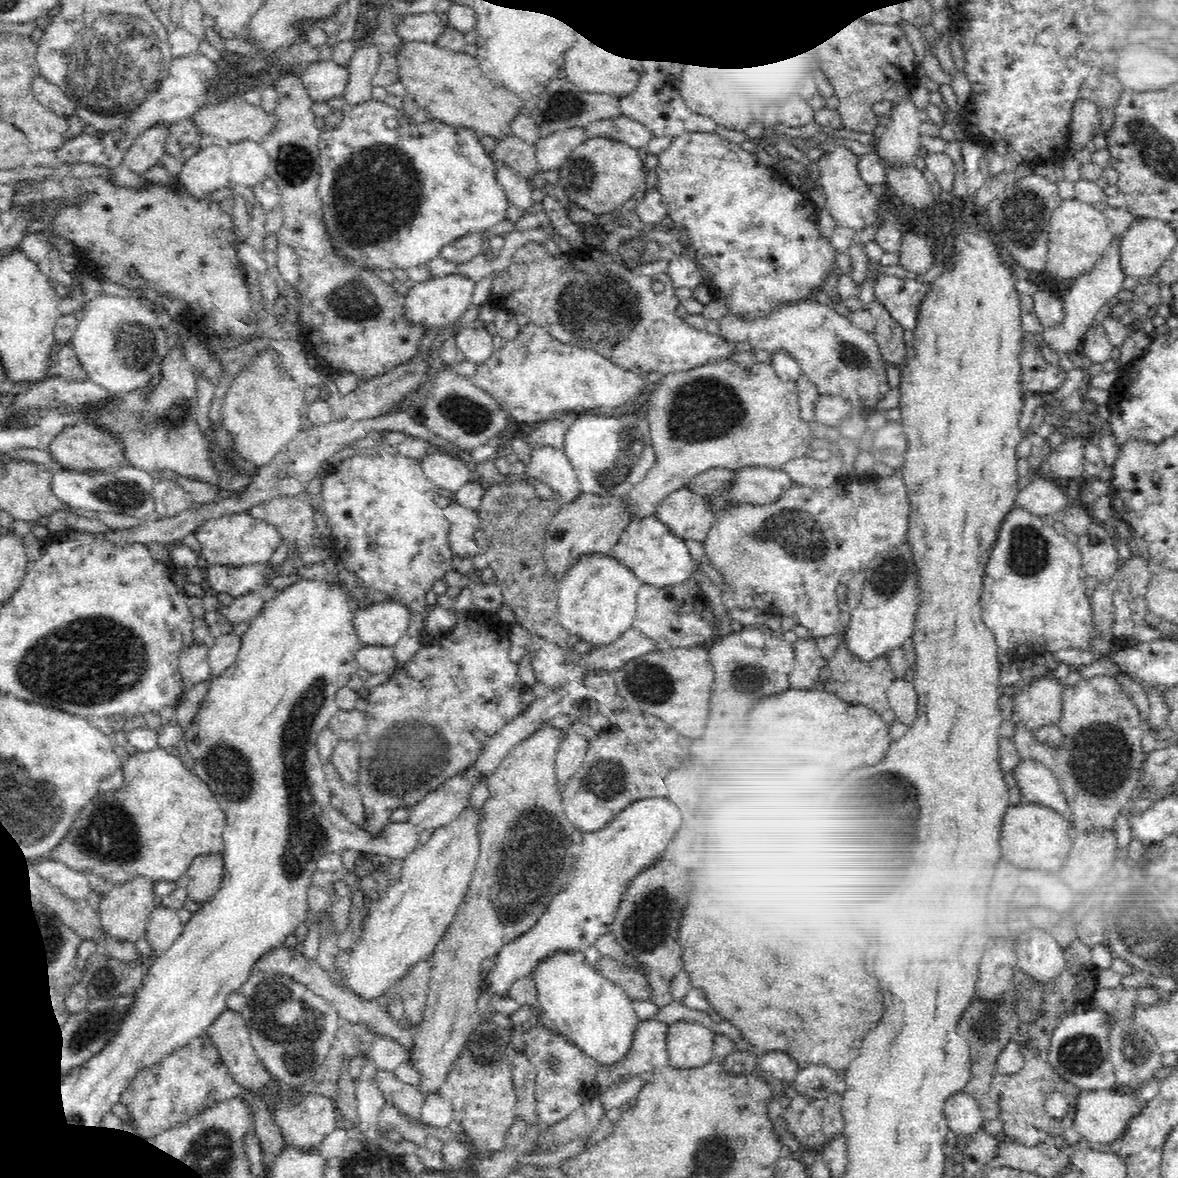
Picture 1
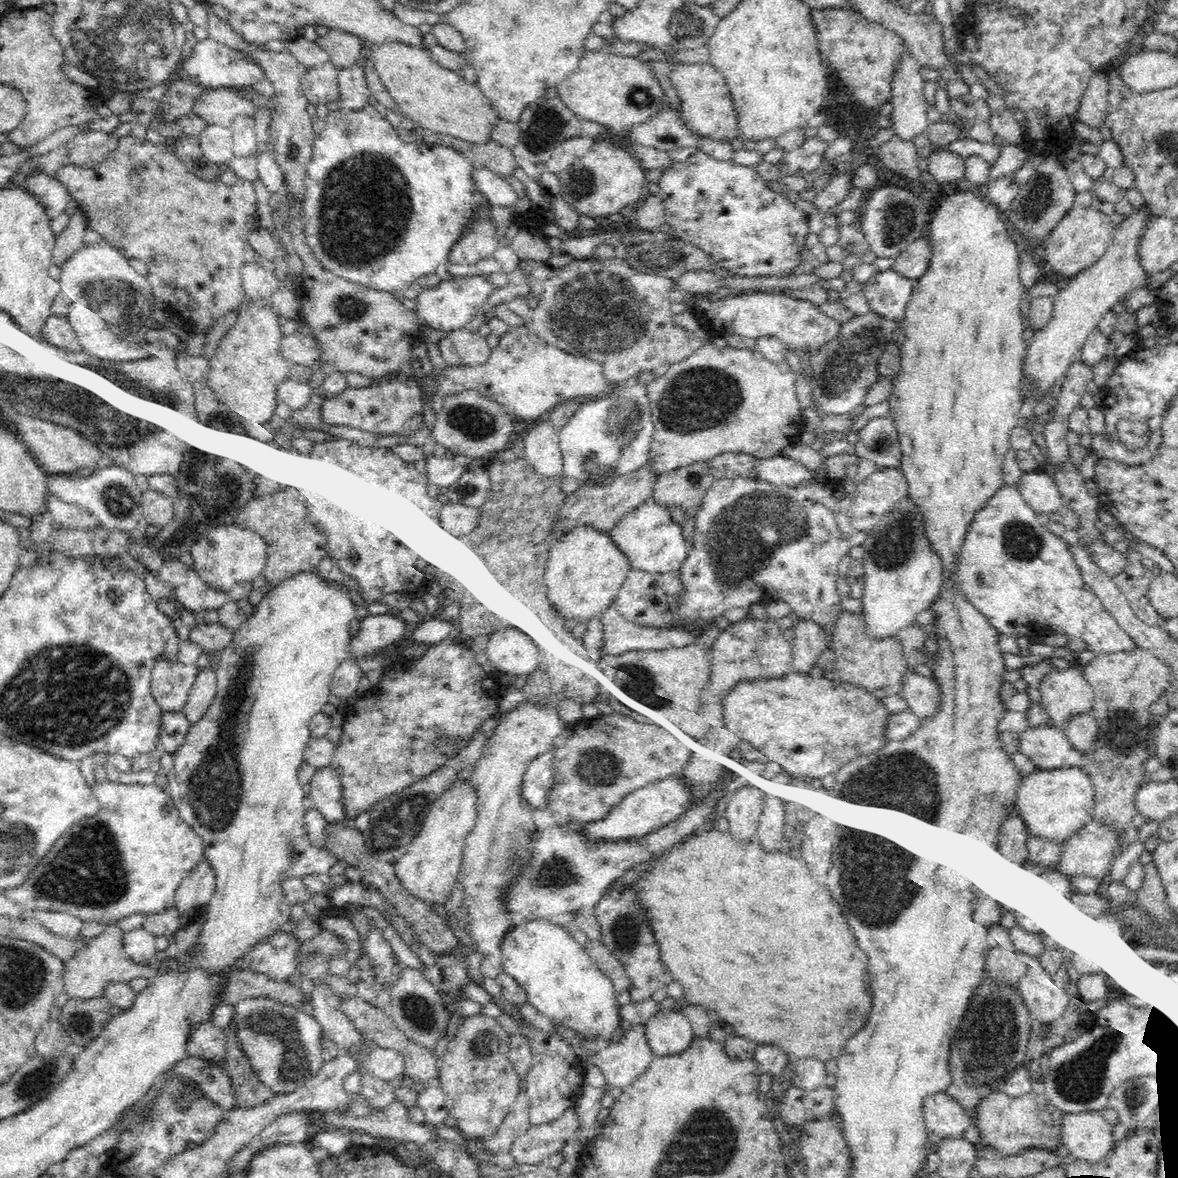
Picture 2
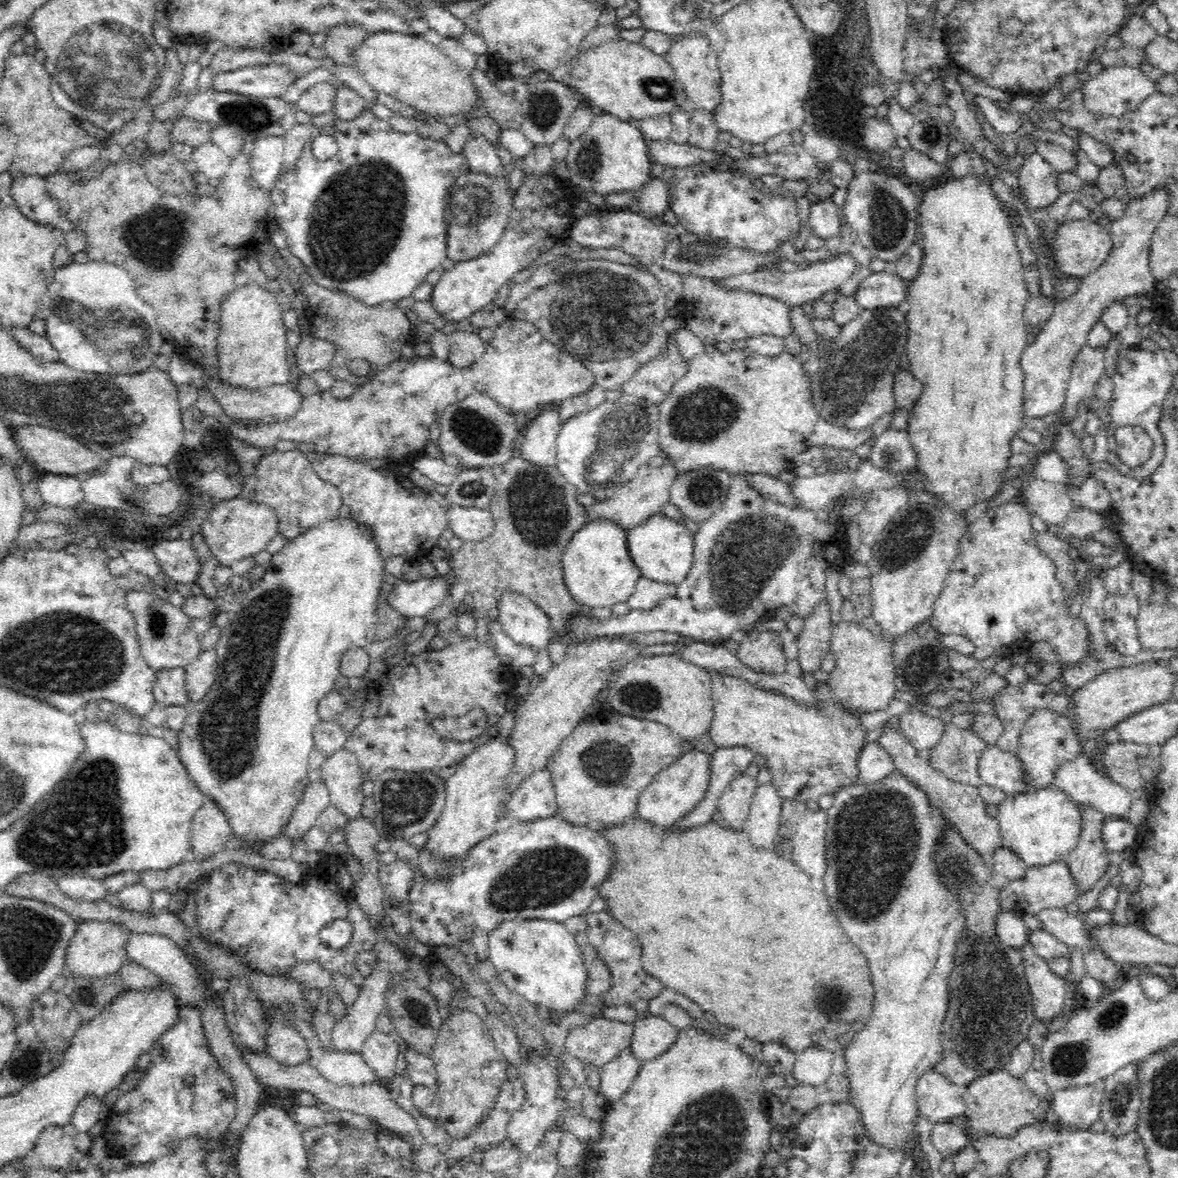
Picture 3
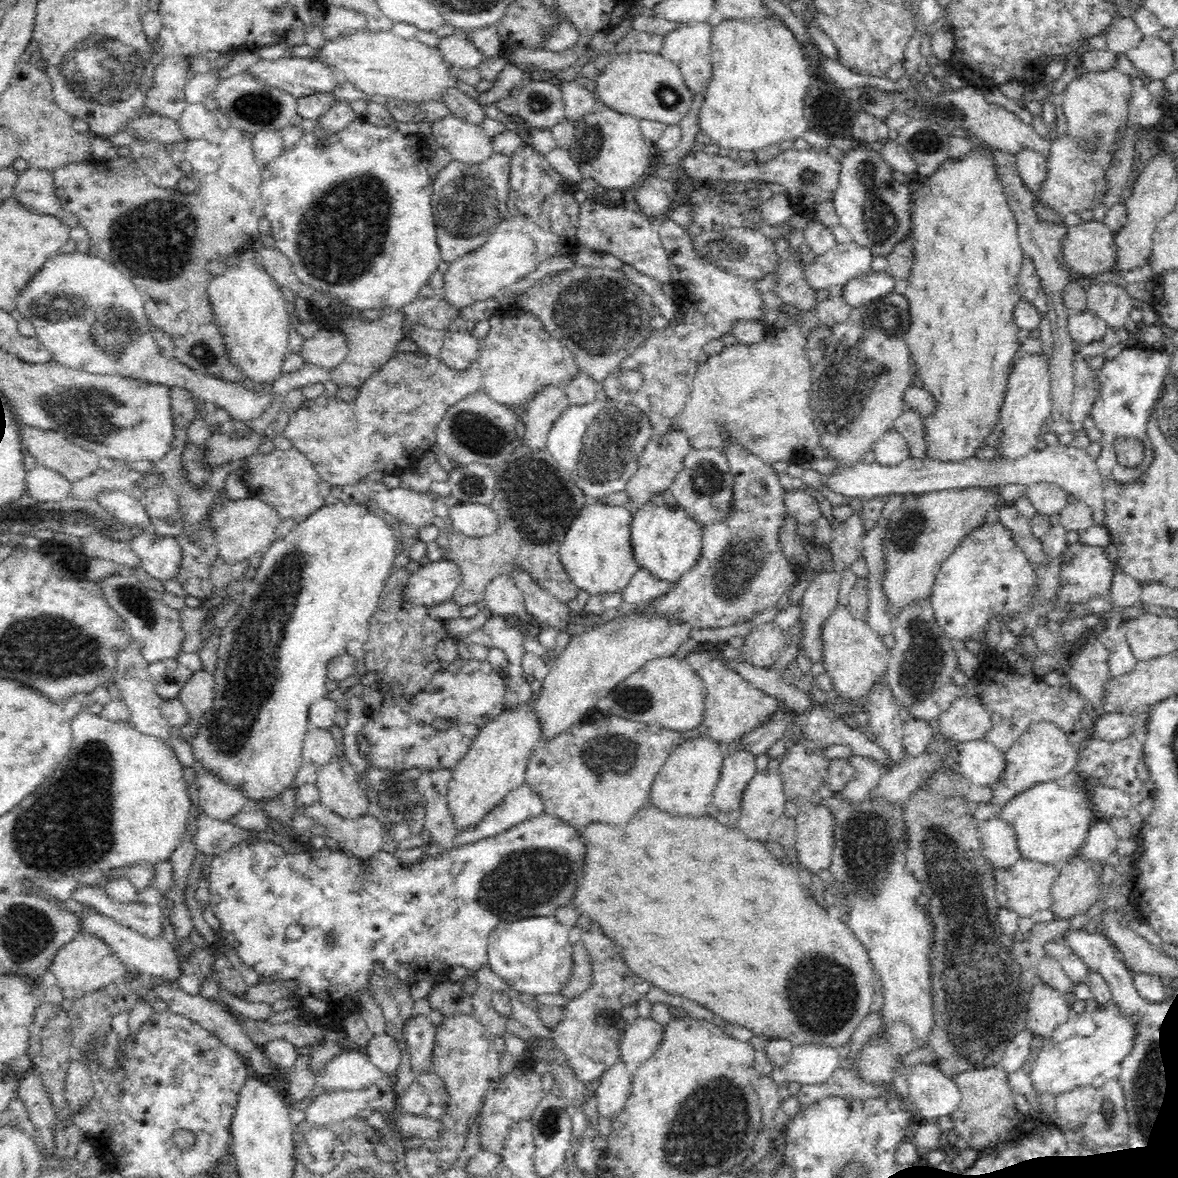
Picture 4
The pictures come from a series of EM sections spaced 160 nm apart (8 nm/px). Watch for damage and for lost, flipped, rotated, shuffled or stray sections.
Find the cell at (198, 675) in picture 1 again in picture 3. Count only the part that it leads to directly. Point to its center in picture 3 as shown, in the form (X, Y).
(167, 642)

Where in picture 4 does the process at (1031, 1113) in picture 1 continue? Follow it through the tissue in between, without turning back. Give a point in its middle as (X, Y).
(988, 1112)

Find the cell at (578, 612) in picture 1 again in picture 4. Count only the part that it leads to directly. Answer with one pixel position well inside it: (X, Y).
(598, 555)

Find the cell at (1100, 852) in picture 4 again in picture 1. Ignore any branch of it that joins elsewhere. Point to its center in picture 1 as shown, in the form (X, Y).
(1169, 818)

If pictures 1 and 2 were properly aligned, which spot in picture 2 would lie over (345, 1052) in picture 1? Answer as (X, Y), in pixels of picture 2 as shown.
(341, 1061)

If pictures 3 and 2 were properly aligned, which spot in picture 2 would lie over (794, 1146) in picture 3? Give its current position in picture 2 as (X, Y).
(790, 1146)

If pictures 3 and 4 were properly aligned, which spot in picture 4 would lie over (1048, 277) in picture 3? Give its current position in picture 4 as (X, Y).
(1048, 277)

